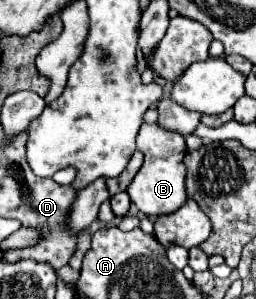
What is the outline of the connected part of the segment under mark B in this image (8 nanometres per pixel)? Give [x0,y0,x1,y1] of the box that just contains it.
[128,125,188,217]

